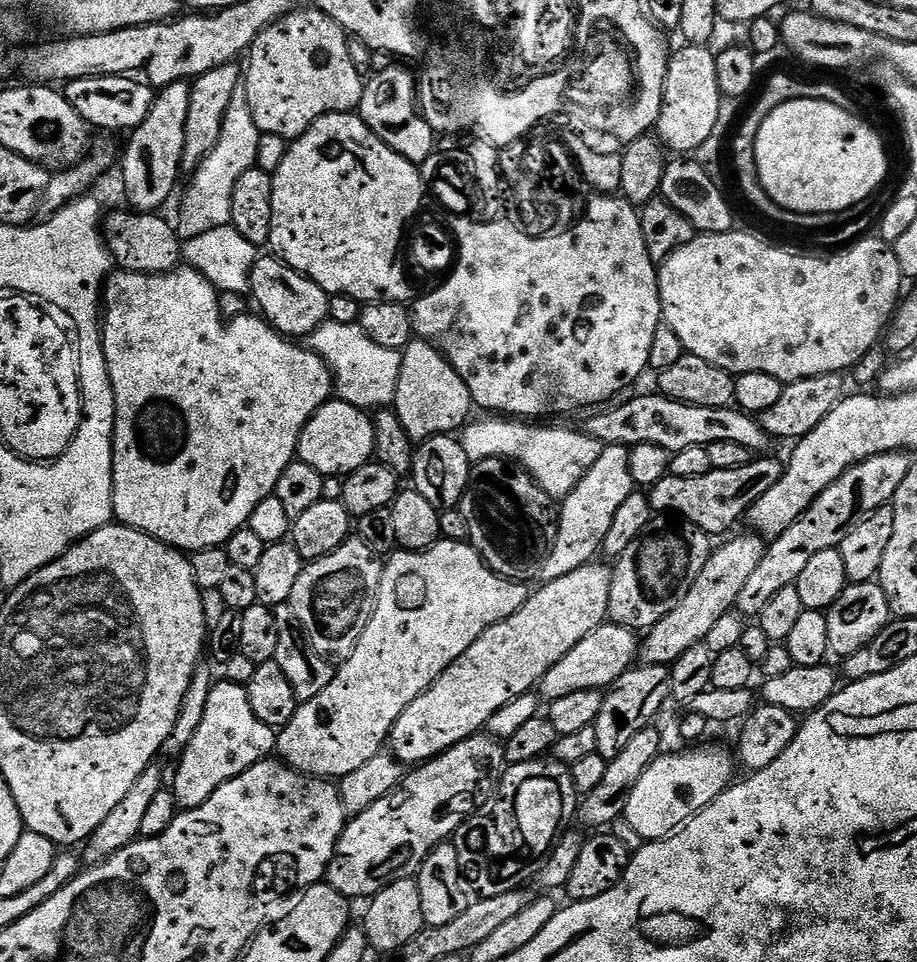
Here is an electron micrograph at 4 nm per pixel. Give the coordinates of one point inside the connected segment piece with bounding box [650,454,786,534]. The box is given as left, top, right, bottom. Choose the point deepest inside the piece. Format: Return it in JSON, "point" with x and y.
{"point":[715,501]}

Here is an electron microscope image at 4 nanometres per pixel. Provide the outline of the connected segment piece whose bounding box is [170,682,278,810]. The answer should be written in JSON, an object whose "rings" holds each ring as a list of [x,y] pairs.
{"rings":[[[213,683],[206,714],[190,738],[190,746],[179,756],[176,777],[171,777],[170,791],[181,809],[202,806],[226,782],[238,778],[259,760],[269,759],[276,752],[277,729],[266,726],[250,710],[248,689],[242,684]]]}

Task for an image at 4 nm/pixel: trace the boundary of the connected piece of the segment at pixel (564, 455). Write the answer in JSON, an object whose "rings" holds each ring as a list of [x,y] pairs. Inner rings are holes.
{"rings":[[[484,418],[473,419],[467,425],[468,440],[464,449],[468,459],[473,462],[503,458],[520,465],[531,474],[546,490],[546,494],[553,498],[563,498],[582,482],[586,470],[594,466],[600,457],[602,444],[595,438],[570,428],[535,428],[535,423],[521,422],[516,418]]]}

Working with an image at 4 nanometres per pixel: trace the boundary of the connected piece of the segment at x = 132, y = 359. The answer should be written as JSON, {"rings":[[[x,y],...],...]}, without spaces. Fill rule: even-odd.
{"rings":[[[178,266],[173,272],[162,274],[113,271],[106,281],[106,291],[102,300],[106,305],[102,312],[102,325],[104,324],[102,363],[110,370],[110,382],[114,382],[116,403],[116,425],[112,439],[113,517],[127,528],[150,534],[158,542],[178,548],[185,554],[227,545],[228,540],[238,529],[247,525],[250,514],[254,514],[258,502],[275,493],[278,478],[282,478],[282,470],[286,470],[286,466],[290,466],[293,460],[297,459],[300,435],[306,422],[310,422],[313,414],[333,399],[332,369],[315,352],[307,347],[299,348],[296,345],[299,343],[276,331],[259,315],[249,314],[230,321],[225,320],[220,314],[220,292],[196,268]]]}

